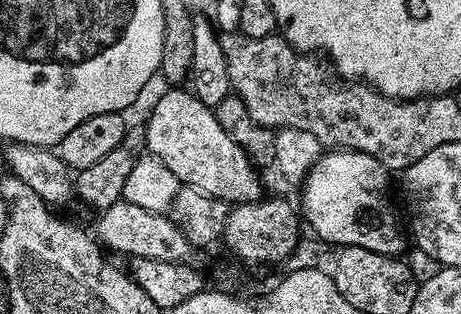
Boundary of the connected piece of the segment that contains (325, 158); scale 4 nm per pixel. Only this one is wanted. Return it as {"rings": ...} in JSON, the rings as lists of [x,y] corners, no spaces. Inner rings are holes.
{"rings":[[[326,150],[300,188],[299,207],[308,230],[310,227],[325,243],[338,243],[337,247],[341,249],[362,246],[374,253],[400,256],[406,250],[407,235],[402,220],[399,215],[397,220],[393,203],[385,192],[389,187],[389,179],[391,175],[385,166],[367,153]]]}

